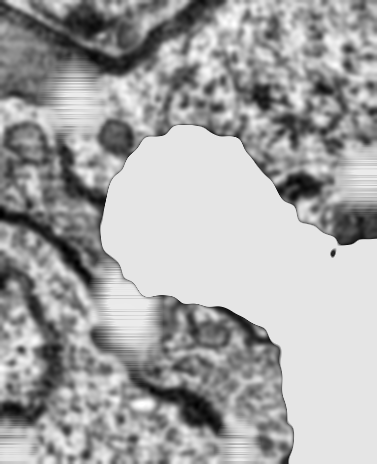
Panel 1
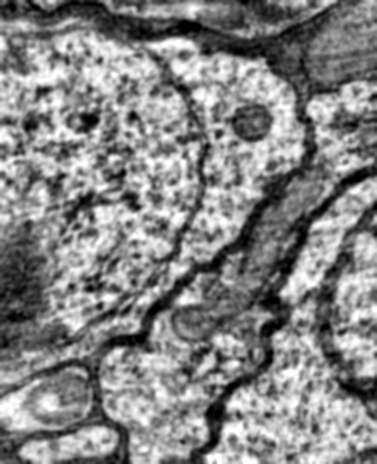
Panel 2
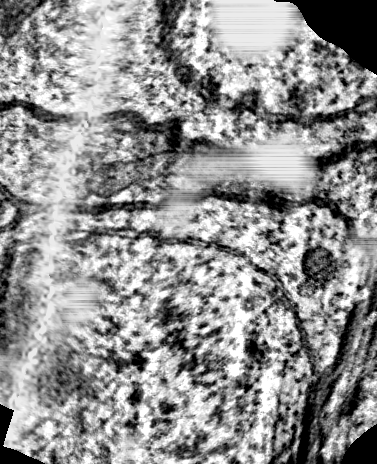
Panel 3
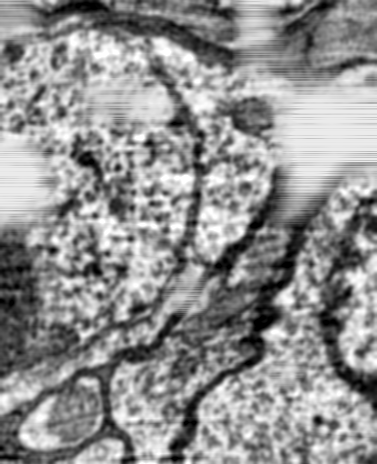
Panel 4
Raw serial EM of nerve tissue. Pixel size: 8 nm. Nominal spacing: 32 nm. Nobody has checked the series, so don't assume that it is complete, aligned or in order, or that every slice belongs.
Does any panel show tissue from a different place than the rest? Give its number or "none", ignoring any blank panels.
none

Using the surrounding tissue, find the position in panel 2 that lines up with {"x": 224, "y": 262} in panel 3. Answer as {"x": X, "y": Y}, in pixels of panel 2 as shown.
{"x": 186, "y": 187}

